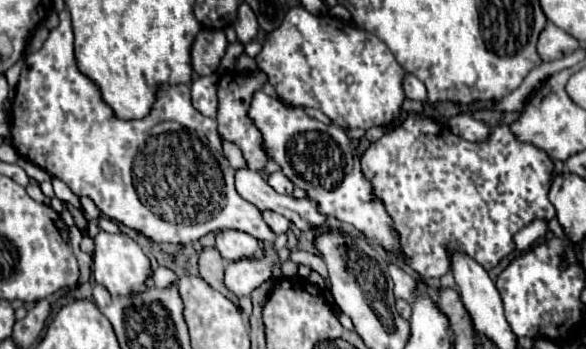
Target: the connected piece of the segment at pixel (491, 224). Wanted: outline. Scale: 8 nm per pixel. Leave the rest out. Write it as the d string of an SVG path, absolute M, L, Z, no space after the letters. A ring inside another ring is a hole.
M408 113L408 117L406 117L392 133L380 137L378 141L374 141L374 143L366 149L366 153L364 153L364 157L362 157L362 171L364 171L364 175L372 181L378 199L384 201L386 211L388 211L388 213L392 215L392 219L394 219L394 229L396 229L398 235L400 235L402 251L404 251L404 255L408 257L408 265L410 265L422 279L428 279L428 277L438 279L438 277L442 277L442 275L450 269L450 249L448 249L448 247L452 247L452 251L464 251L464 253L468 253L470 257L474 257L484 269L492 269L492 267L496 267L496 265L500 263L502 257L506 257L508 253L514 251L514 243L512 243L514 233L518 233L522 227L530 225L534 219L550 221L550 219L556 215L556 213L554 213L554 207L552 207L552 203L550 203L550 199L548 199L548 191L550 191L552 177L554 177L554 163L552 163L552 159L548 157L546 151L538 149L536 145L520 141L520 139L510 131L508 125L498 125L498 127L494 127L494 129L490 131L490 137L488 137L486 141L470 143L470 141L466 141L466 139L462 139L462 137L456 137L448 127L436 123L436 121L430 119L430 117Z

